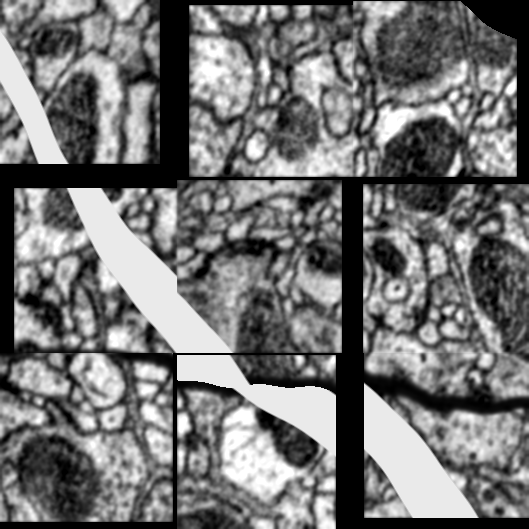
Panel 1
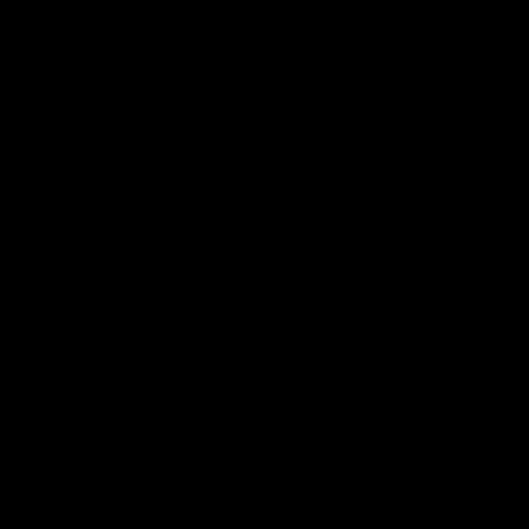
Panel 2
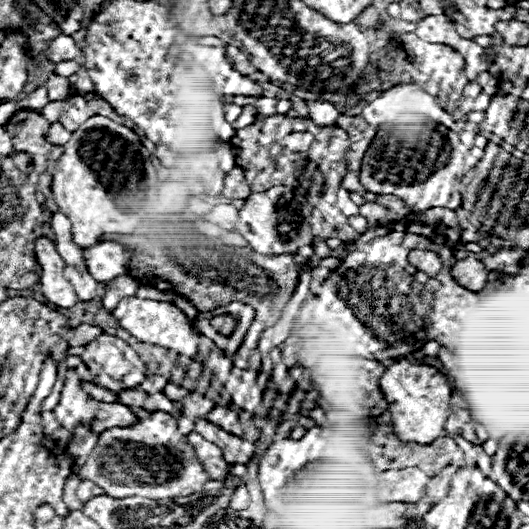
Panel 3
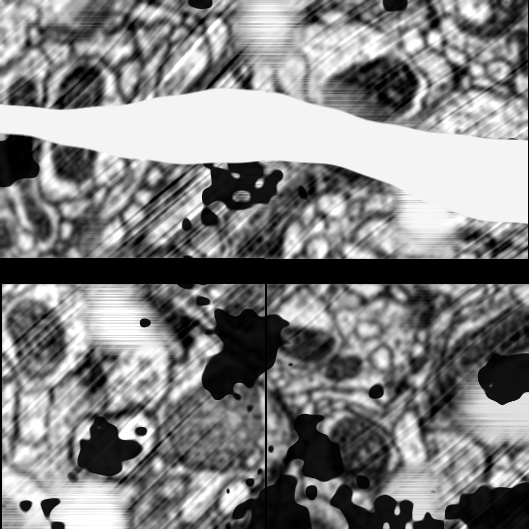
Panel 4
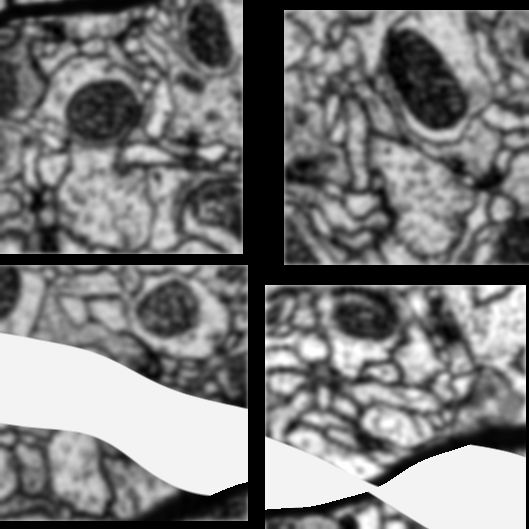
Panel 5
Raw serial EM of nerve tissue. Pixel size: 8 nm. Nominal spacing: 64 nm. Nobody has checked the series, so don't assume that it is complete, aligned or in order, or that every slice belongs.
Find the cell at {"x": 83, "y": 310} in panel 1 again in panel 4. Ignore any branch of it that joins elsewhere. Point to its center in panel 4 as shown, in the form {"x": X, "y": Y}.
{"x": 112, "y": 236}

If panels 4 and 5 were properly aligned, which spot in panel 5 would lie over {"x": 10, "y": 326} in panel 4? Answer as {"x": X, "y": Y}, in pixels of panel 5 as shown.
{"x": 168, "y": 286}

